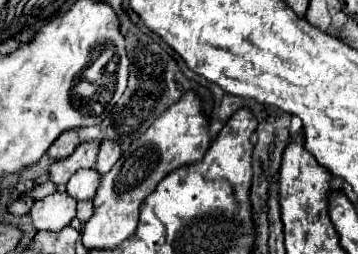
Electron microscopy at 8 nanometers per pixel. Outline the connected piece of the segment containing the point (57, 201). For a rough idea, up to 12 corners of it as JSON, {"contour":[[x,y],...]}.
{"contour":[[66,192],[36,200],[28,214],[36,230],[58,232],[76,216]]}

